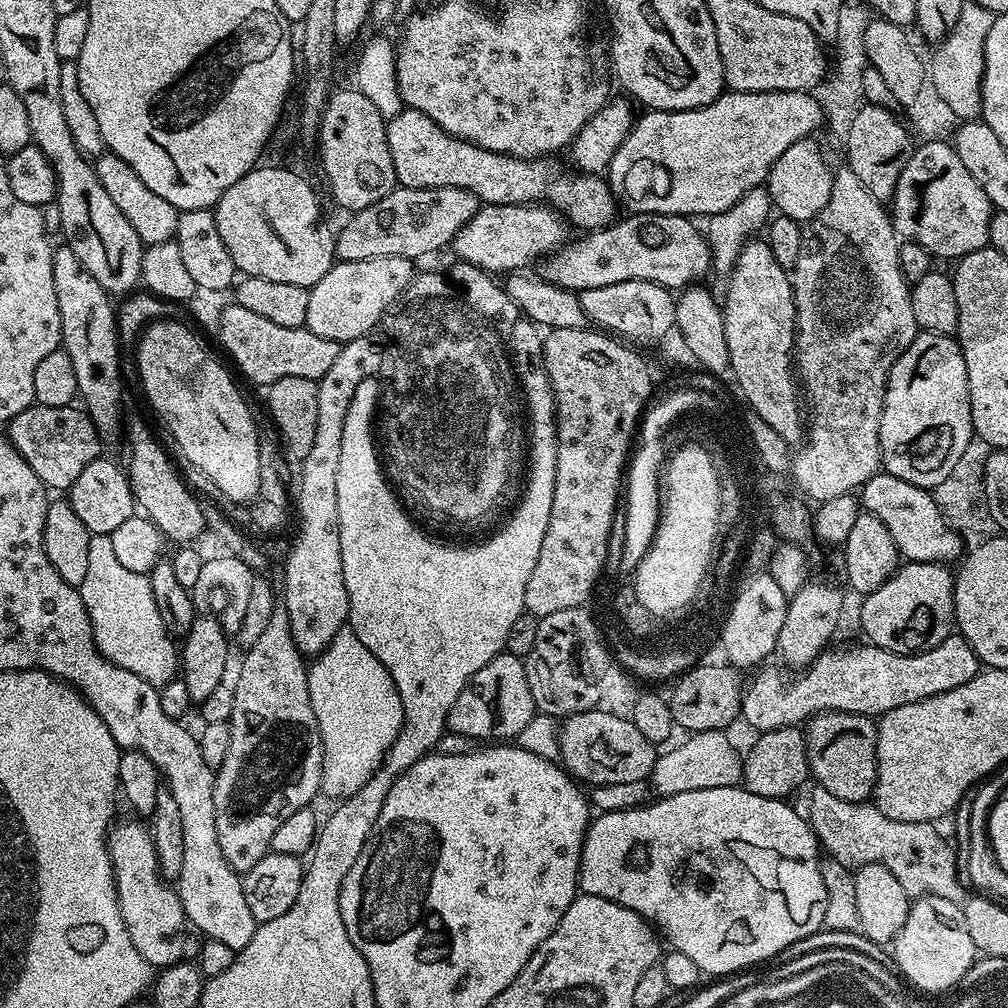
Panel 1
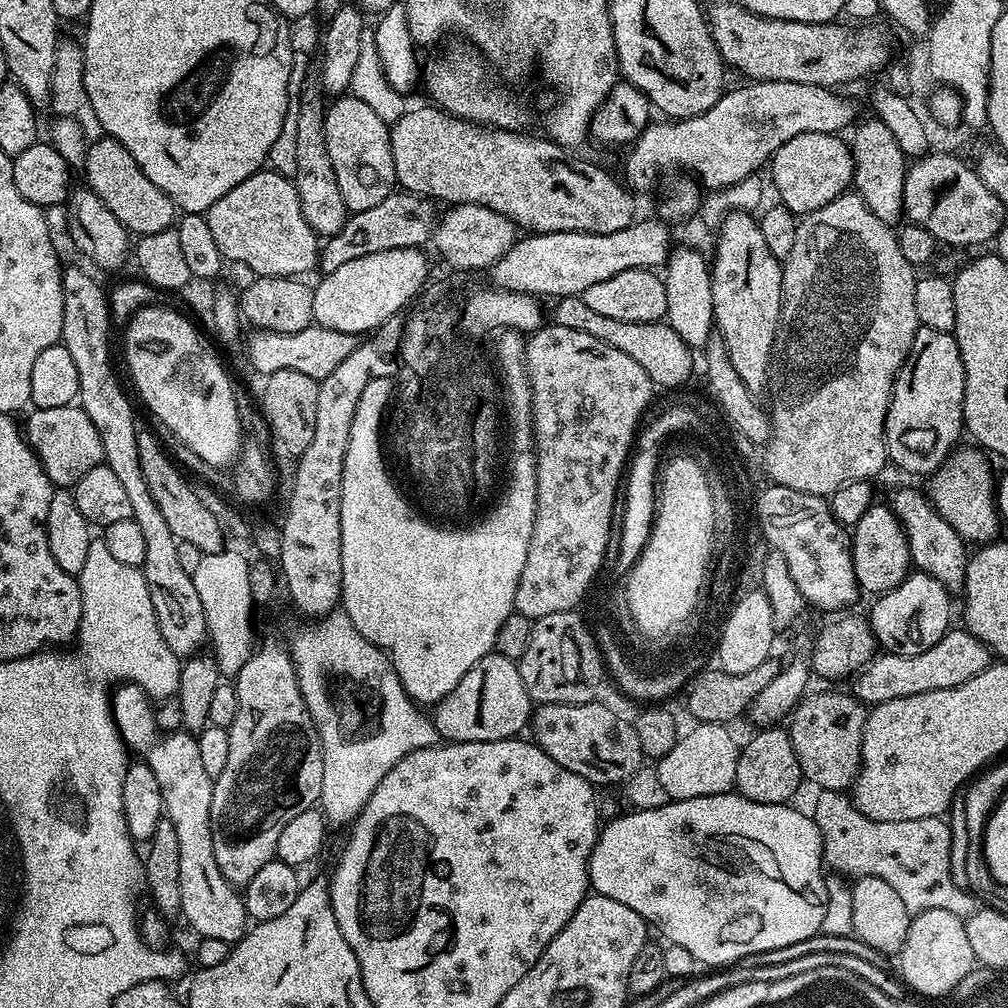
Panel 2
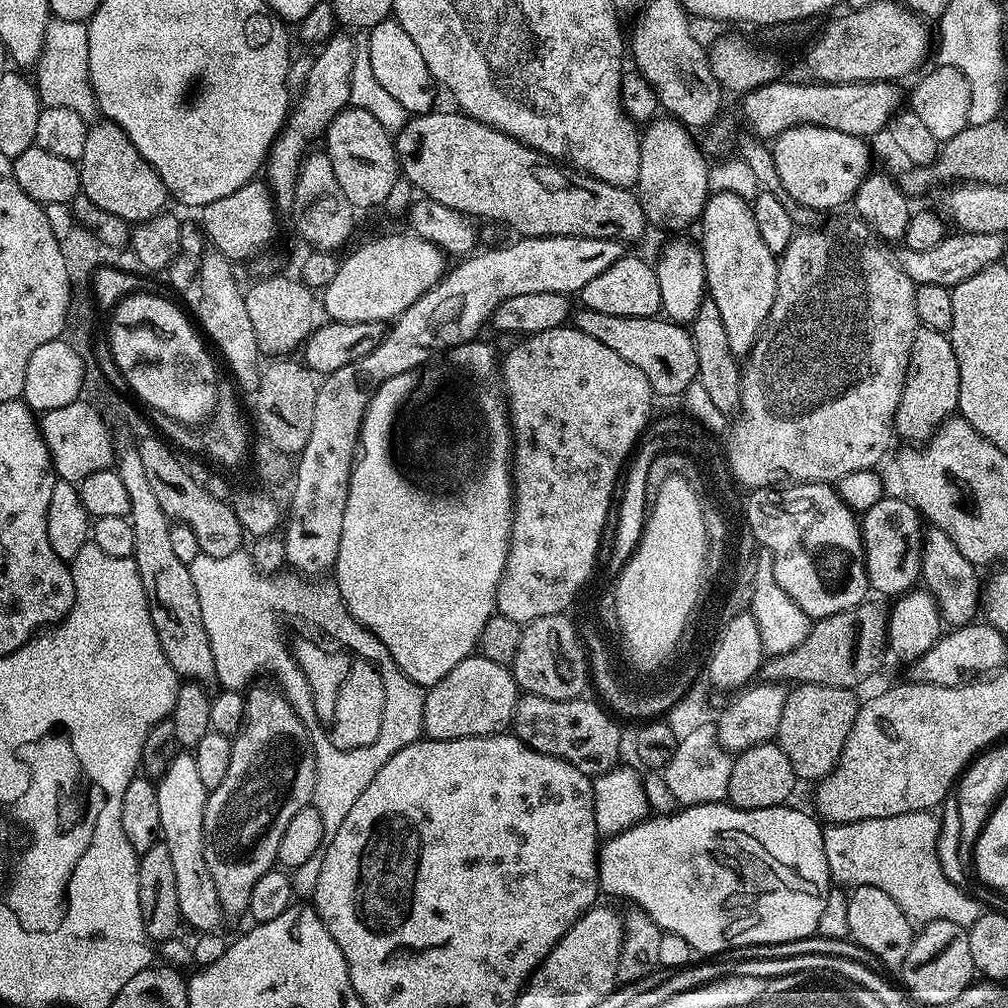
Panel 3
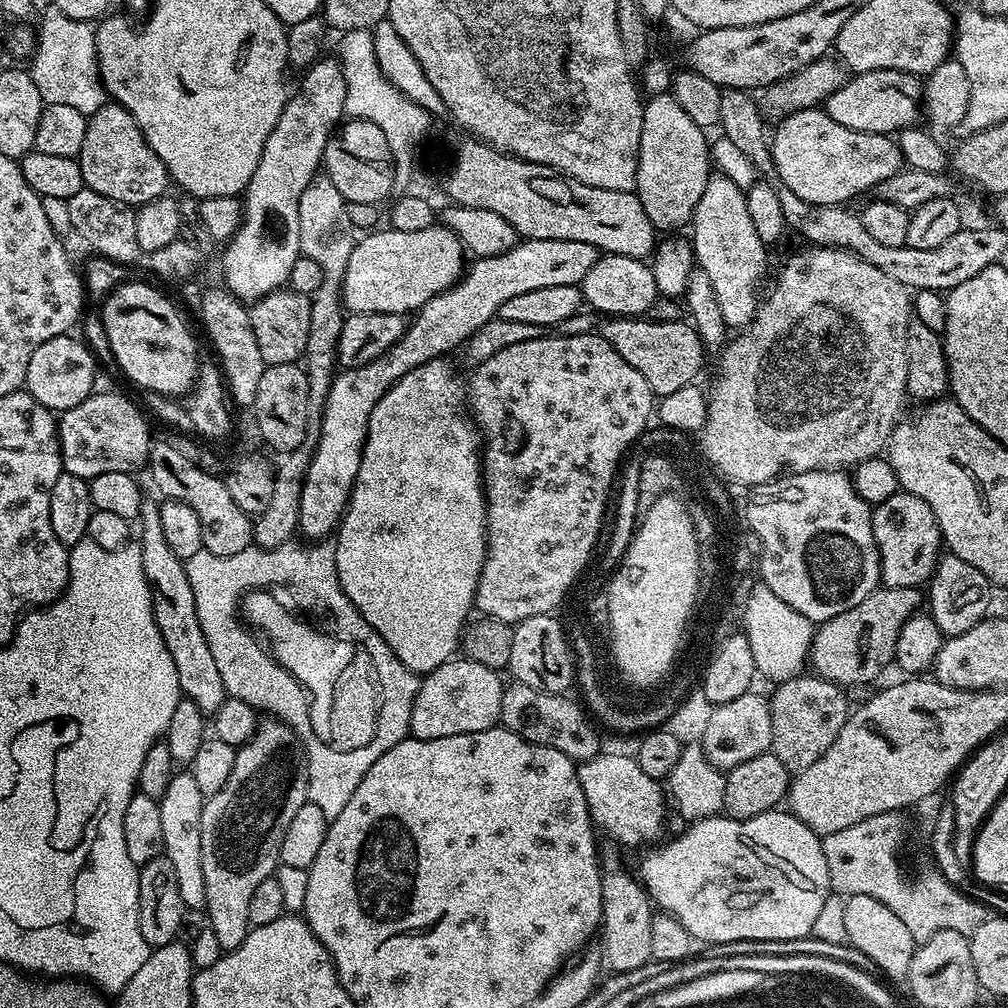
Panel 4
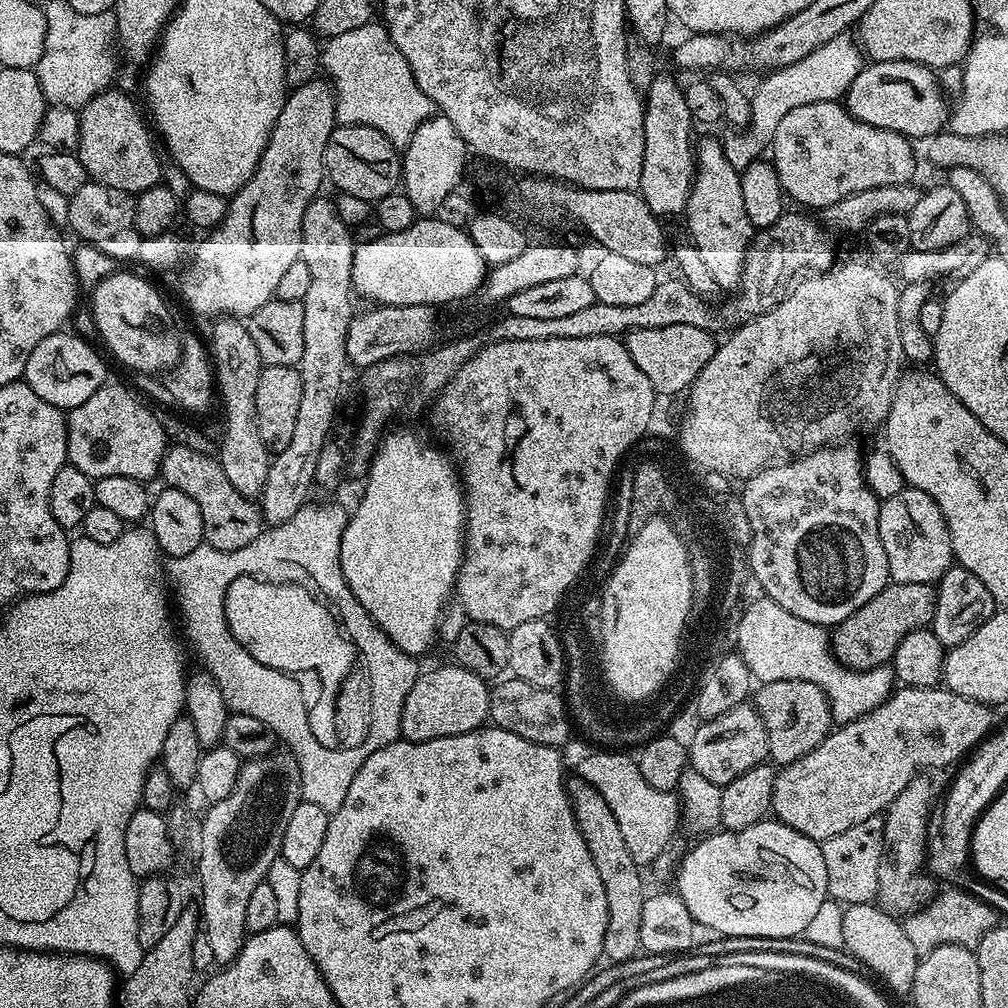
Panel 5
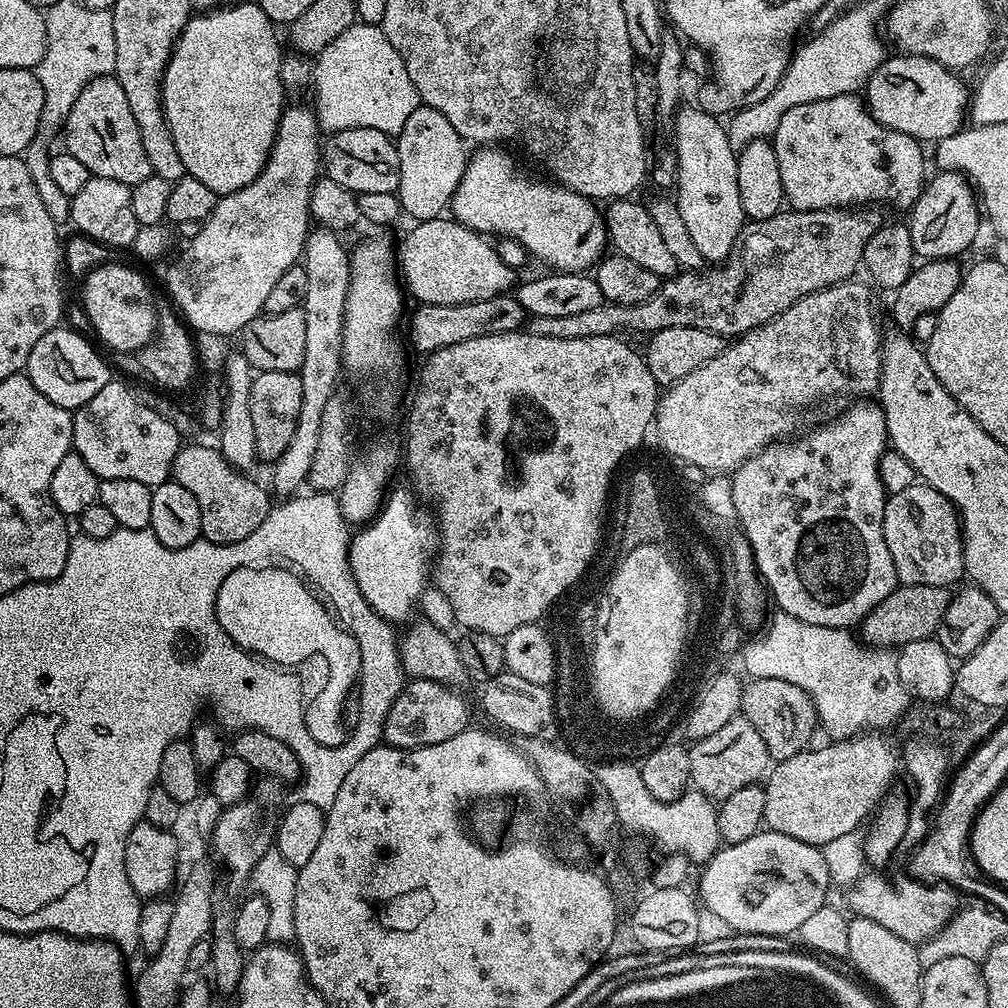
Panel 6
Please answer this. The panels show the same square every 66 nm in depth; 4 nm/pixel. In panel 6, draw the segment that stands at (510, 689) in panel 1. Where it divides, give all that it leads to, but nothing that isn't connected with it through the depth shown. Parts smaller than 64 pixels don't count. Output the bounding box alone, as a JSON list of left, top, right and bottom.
[383,679,470,748]

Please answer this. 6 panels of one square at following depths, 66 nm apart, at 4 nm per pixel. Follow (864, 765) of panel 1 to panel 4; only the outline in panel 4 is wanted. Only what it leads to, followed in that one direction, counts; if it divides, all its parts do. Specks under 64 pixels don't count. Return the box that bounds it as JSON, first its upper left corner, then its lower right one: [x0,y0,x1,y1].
[768,674,850,770]

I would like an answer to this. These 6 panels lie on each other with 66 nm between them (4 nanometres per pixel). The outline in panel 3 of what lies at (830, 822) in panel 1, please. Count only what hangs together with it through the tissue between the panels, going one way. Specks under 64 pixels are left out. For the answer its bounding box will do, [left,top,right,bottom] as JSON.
[823,811,982,930]

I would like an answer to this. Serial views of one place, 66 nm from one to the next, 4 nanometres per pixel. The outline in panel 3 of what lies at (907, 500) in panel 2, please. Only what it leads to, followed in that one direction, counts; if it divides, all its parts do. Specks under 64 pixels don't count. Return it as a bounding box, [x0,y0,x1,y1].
[920,527,982,628]

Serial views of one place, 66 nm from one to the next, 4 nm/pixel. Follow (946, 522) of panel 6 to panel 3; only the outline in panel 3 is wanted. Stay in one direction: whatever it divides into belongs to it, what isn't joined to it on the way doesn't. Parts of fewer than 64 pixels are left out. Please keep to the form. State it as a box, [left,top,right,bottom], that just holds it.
[860,494,926,598]

